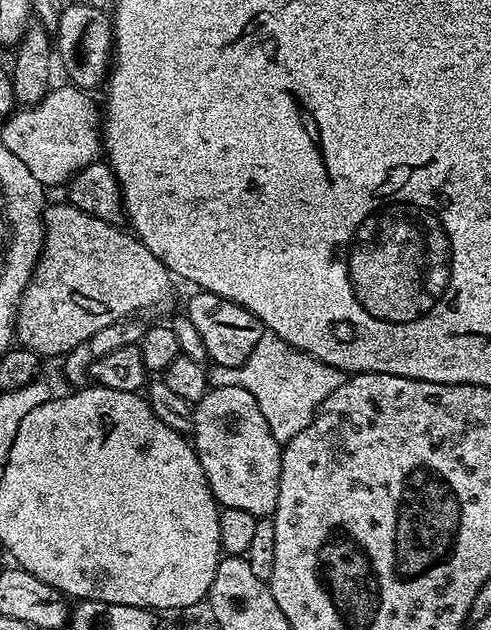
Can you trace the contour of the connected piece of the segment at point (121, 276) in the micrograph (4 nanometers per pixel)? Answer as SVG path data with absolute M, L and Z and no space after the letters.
M69 201L62 203L51 202L46 210L42 212L42 226L44 234L42 236L42 250L37 256L36 262L33 264L34 272L28 275L28 282L22 301L18 305L18 313L16 316L16 339L21 346L26 347L29 351L35 351L40 357L46 355L58 355L57 357L65 357L72 349L76 349L76 345L80 345L84 341L88 341L88 337L92 337L96 333L100 333L100 329L108 329L108 325L113 323L121 323L129 320L130 315L134 315L137 311L146 311L149 307L154 307L157 303L162 303L170 295L170 282L172 276L166 270L162 260L157 259L151 251L144 246L137 235L129 230L121 231L123 228L117 223L109 223L108 221L100 221L100 217L92 217L92 213L84 213L84 209L76 209Z

